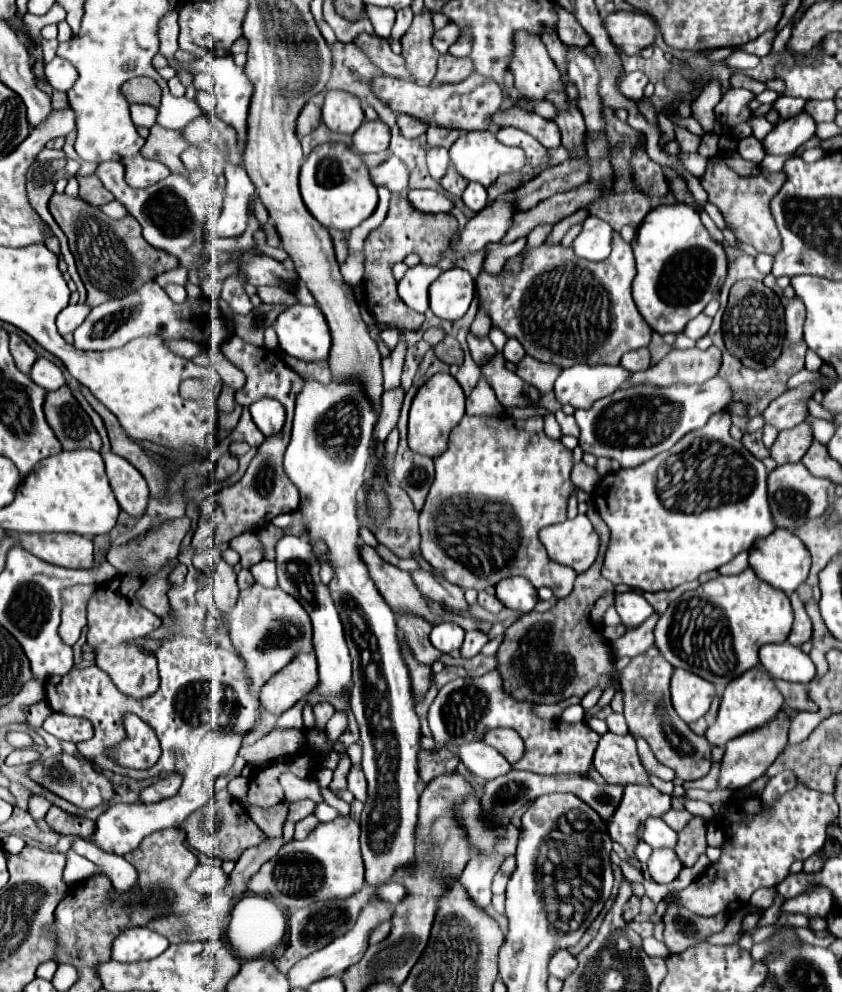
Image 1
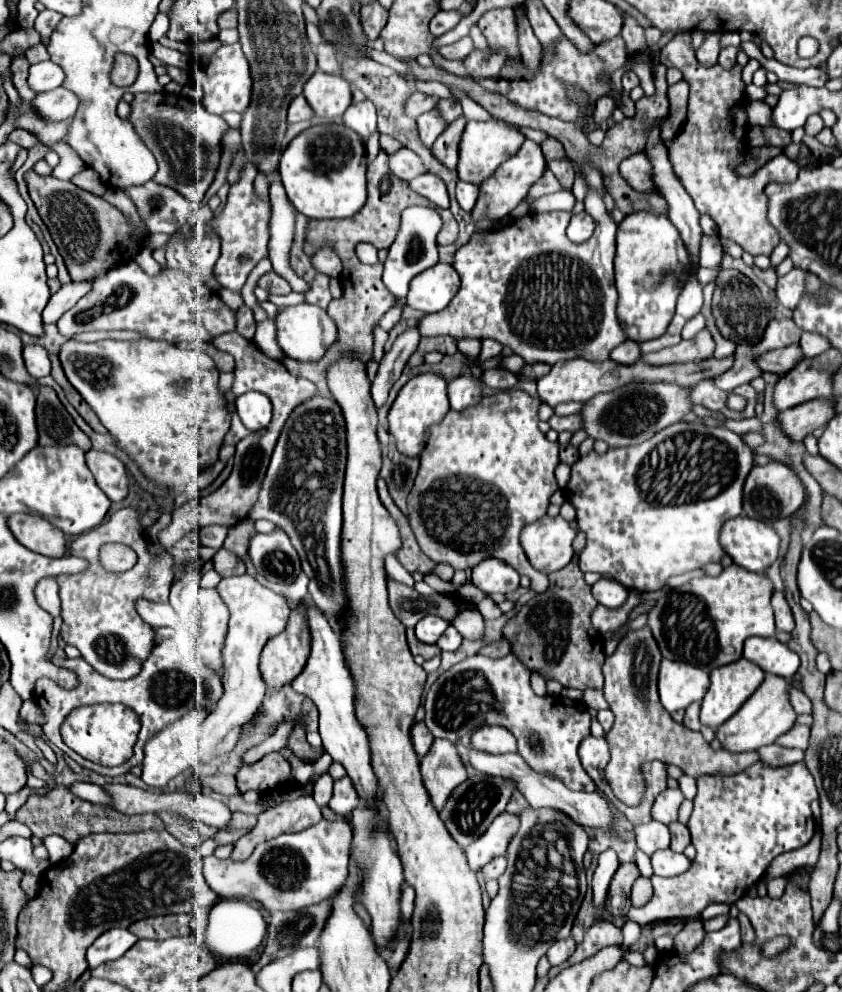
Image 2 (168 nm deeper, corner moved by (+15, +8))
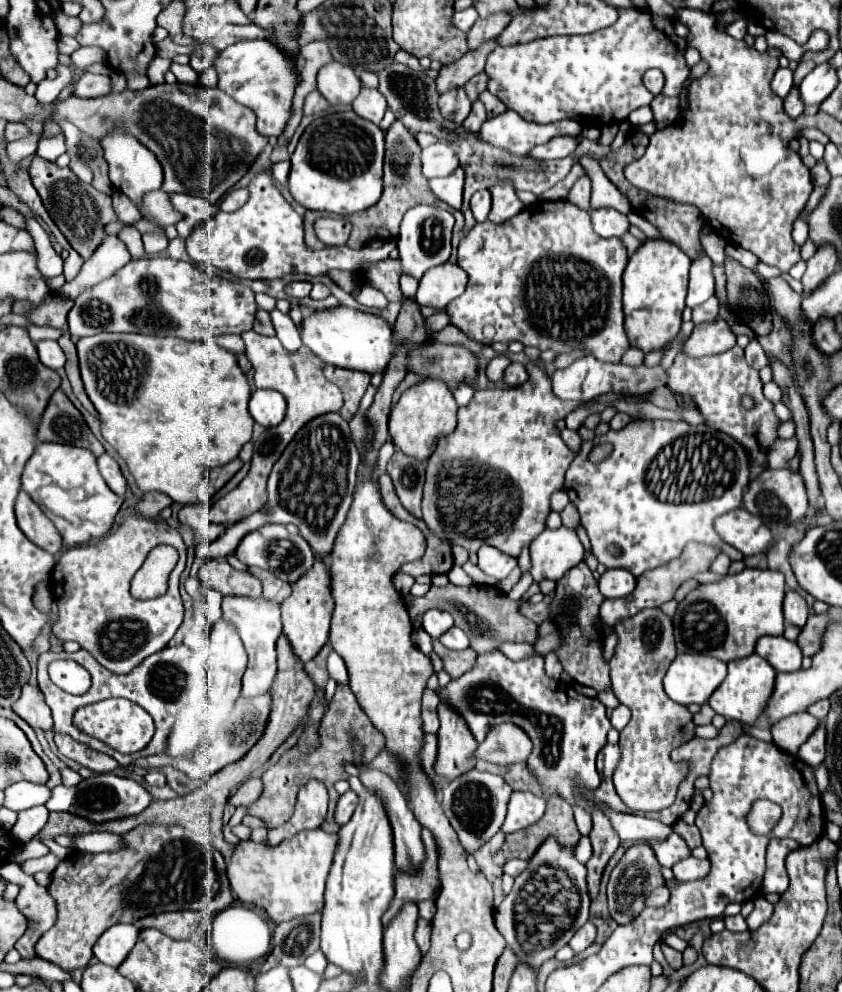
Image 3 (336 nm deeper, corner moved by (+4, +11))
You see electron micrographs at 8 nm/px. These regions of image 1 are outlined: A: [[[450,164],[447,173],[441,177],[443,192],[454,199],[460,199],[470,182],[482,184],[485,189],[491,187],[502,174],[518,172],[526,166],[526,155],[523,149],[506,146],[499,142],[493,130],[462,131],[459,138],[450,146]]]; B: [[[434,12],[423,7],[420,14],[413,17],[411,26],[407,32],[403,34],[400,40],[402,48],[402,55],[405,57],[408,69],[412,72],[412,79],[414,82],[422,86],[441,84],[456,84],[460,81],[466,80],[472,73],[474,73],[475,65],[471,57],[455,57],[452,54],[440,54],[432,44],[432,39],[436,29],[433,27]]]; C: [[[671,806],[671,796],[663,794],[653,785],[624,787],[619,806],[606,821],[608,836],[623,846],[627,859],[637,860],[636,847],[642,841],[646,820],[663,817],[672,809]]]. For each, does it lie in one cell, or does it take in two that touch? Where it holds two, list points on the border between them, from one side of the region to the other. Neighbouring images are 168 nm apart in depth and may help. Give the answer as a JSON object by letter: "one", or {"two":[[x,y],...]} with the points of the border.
{"A":{"two":[[450,163],[459,174],[470,181]]},"B":{"two":[[440,54],[437,58],[436,71],[430,84]]},"C":"one"}

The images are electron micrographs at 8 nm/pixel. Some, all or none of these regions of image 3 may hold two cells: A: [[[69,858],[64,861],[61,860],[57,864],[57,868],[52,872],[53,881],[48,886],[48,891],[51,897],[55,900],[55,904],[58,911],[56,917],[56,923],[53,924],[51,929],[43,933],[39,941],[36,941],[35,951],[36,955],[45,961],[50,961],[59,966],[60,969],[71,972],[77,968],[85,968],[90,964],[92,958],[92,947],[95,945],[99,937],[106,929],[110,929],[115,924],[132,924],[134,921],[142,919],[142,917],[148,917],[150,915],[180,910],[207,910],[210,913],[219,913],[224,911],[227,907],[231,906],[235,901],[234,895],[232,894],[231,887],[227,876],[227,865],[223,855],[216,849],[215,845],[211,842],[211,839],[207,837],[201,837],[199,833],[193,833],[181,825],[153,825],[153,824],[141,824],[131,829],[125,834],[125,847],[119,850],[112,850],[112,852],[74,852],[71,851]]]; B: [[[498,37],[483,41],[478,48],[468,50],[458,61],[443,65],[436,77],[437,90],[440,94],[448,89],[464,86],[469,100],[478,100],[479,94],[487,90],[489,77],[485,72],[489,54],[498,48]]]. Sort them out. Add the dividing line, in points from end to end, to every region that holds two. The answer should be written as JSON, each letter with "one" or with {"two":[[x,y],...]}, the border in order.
{"A":"one","B":{"two":[[484,70],[477,72],[463,85]]}}

